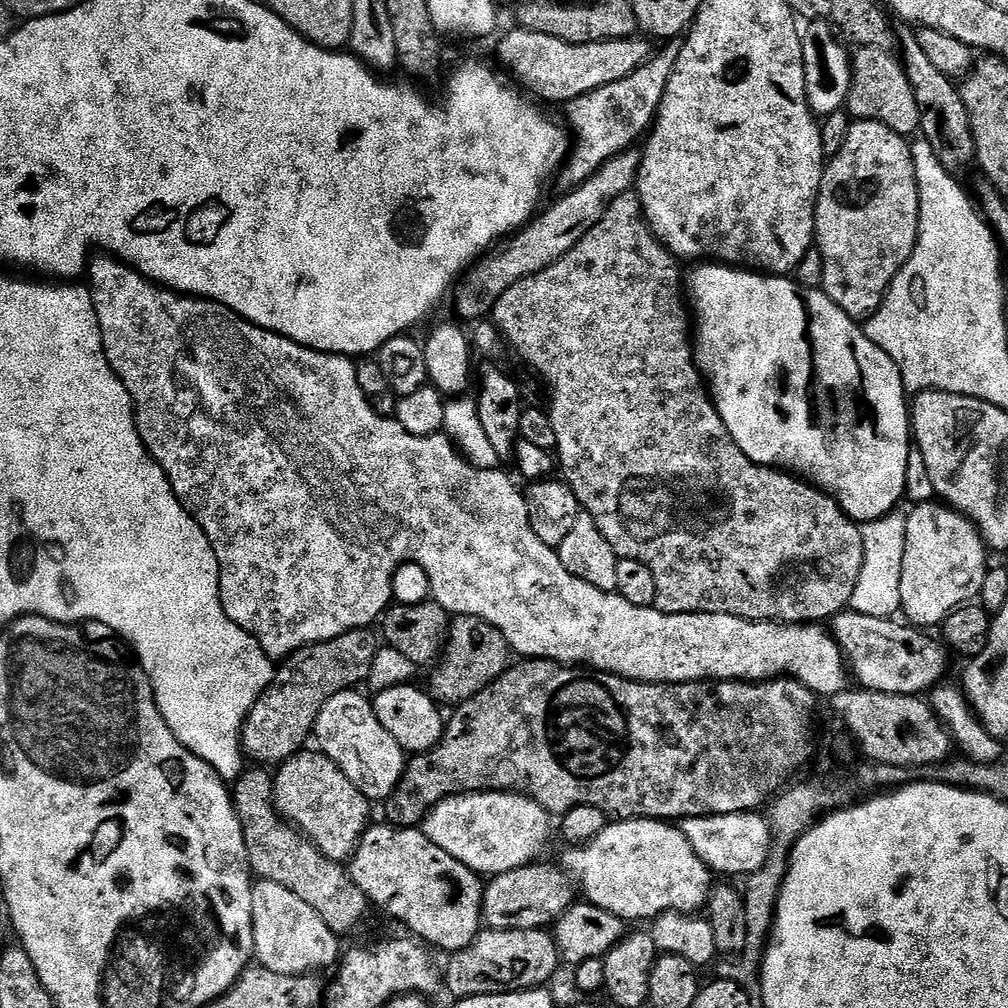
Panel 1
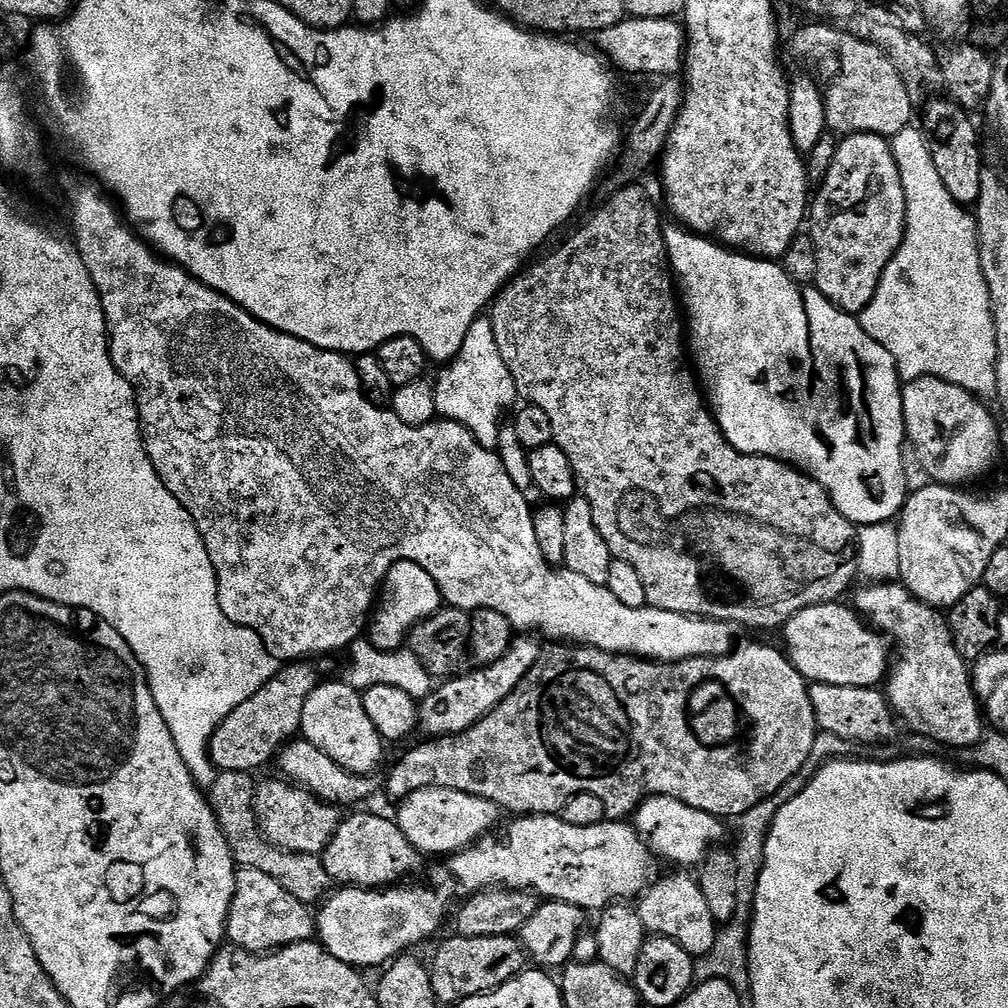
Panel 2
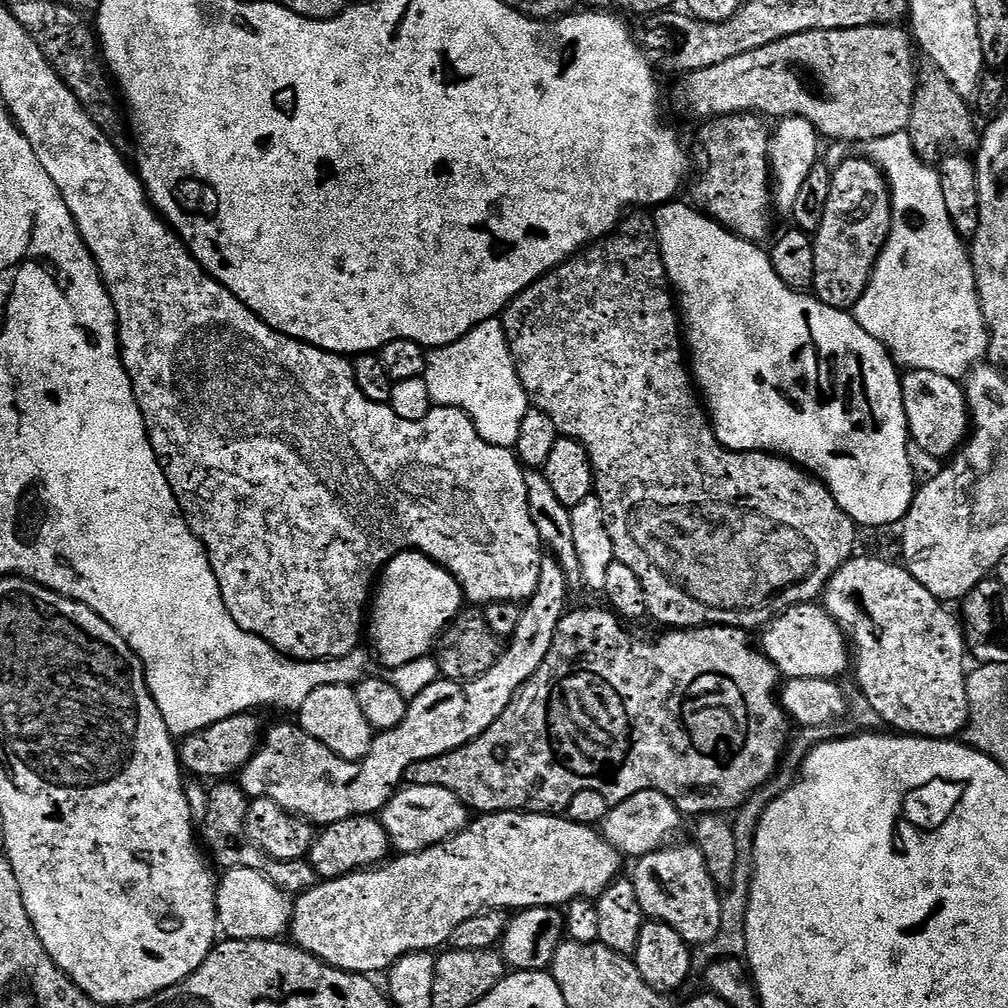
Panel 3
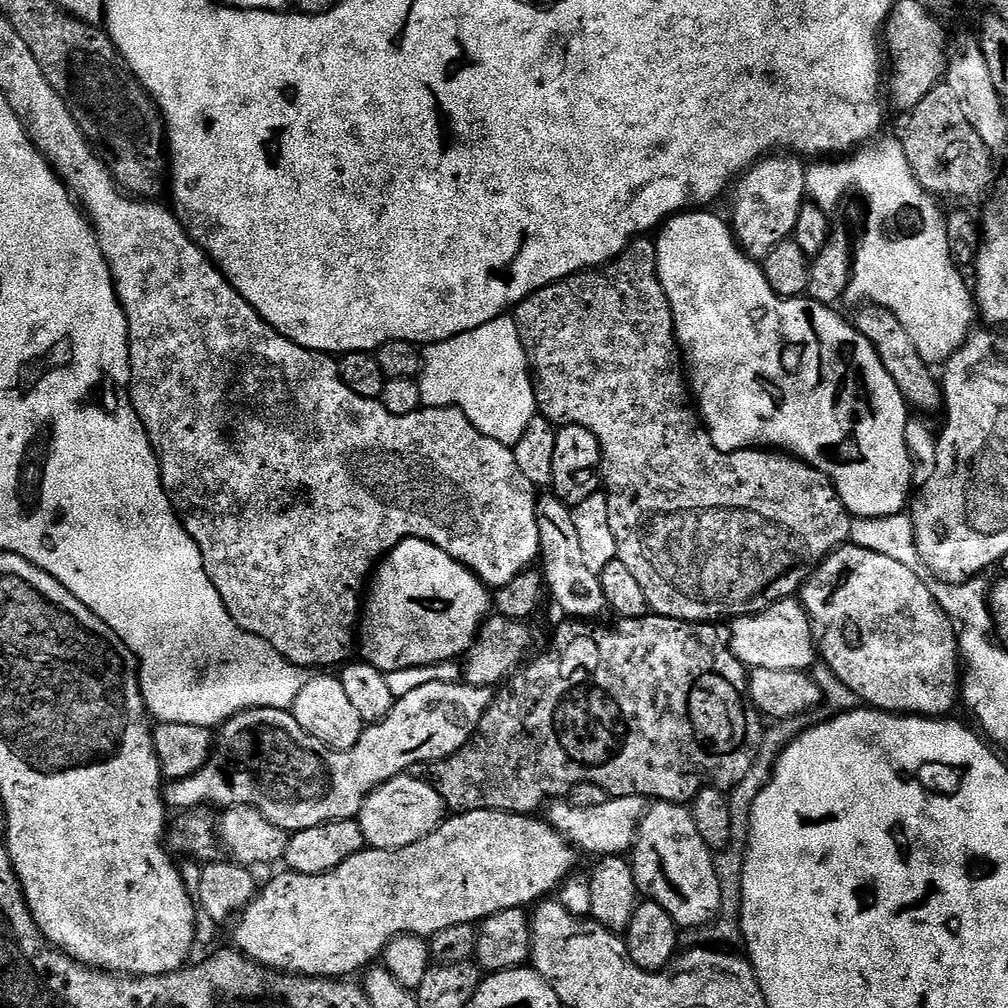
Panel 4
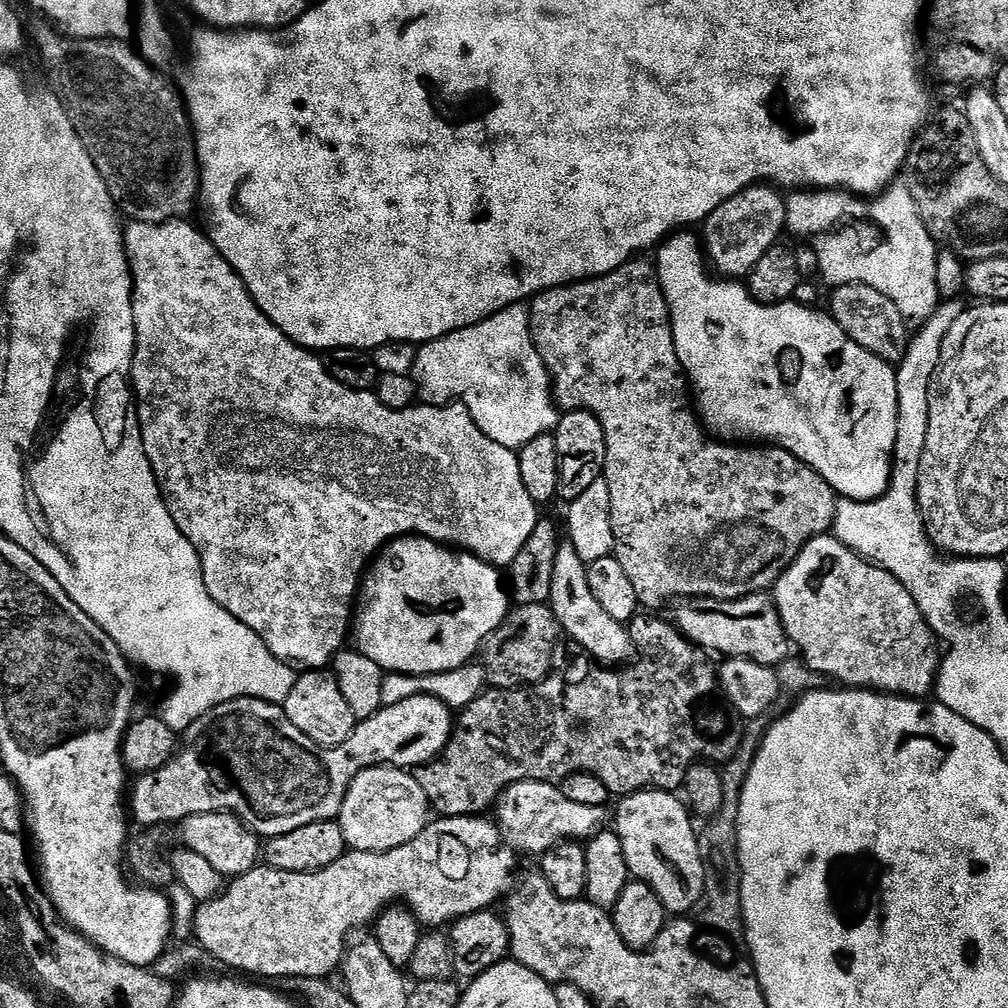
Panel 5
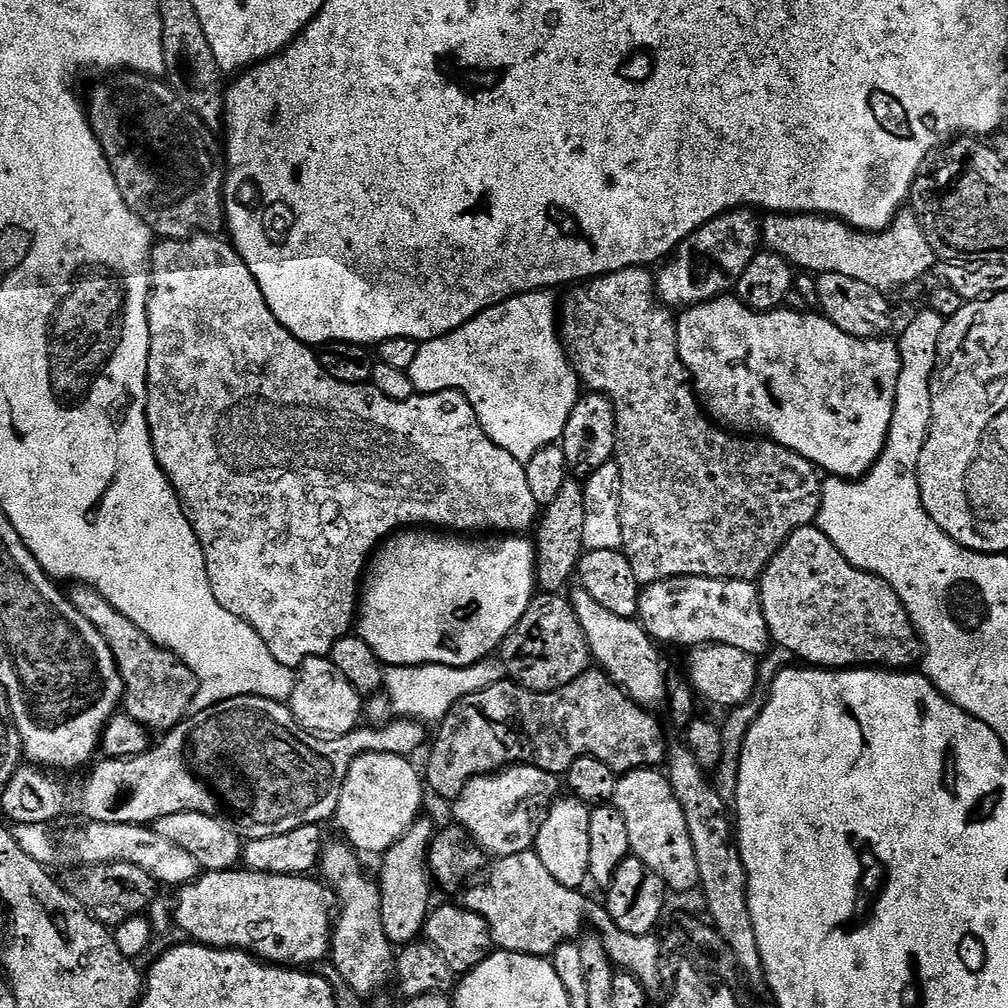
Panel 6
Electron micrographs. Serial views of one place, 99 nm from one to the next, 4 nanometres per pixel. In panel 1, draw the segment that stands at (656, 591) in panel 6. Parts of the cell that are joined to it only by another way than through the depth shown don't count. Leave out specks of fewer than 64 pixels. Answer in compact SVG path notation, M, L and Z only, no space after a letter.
M845 610L831 618L830 631L844 651L855 683L857 680L860 683L857 685L869 692L923 697L947 677L944 675L948 672L949 649L937 637L936 641L927 631L899 619L874 618L870 614Z

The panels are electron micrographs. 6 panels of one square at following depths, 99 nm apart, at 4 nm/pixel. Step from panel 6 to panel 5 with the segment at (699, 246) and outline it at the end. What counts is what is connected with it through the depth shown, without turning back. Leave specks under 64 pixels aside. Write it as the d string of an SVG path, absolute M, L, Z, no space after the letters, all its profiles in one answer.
M761 182L753 187L742 190L738 194L734 194L734 198L730 198L726 202L722 202L722 206L715 208L708 215L708 219L703 221L702 229L702 248L706 253L707 259L710 261L711 267L717 268L719 275L724 278L744 278L749 272L754 270L754 266L758 266L758 261L762 259L762 254L766 254L766 250L770 250L781 239L780 235L786 232L786 200L775 187L769 186L767 183Z

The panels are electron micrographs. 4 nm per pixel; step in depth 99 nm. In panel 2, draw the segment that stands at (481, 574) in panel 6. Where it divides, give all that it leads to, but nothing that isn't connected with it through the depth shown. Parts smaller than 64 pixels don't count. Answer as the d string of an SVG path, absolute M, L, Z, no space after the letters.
M400 560L388 571L388 577L384 579L378 607L366 632L367 639L371 640L378 650L399 652L411 637L413 628L422 621L429 620L441 607L440 587L434 582L434 578L430 578L430 574L420 564Z

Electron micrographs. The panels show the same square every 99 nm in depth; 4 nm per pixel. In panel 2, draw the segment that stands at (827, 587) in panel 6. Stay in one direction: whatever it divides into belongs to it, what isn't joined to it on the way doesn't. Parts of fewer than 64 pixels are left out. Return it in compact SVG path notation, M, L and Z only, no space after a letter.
M872 582L867 586L856 596L856 611L873 628L891 637L894 644L896 639L904 655L886 680L888 702L897 717L914 731L953 750L973 748L981 743L986 736L982 704L973 687L969 661L964 661L959 652L961 649L946 623L945 613L921 602L903 583Z

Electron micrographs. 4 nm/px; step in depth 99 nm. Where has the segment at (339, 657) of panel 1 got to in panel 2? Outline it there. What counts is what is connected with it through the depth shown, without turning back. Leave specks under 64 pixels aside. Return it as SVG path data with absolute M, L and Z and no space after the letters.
M292 662L281 667L276 673L275 680L269 682L265 688L258 690L254 698L250 698L232 712L227 719L216 729L212 736L210 745L210 755L213 765L220 772L247 772L256 774L259 768L264 768L268 763L275 761L279 757L282 746L287 745L301 731L302 716L304 707L308 701L308 696L318 687L316 681L316 668L312 662Z

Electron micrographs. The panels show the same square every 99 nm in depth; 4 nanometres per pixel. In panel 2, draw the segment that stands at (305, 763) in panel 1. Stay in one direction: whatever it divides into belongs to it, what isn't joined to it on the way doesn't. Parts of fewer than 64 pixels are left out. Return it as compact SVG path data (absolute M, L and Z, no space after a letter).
M283 778L261 783L256 791L256 814L264 836L283 852L297 852L314 856L324 849L342 827L341 809L326 800L319 800L307 788L299 787Z

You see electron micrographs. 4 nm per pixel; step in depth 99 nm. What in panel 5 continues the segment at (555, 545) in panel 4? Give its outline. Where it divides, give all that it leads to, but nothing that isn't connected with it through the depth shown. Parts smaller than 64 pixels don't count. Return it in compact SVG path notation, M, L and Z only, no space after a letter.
M561 543L558 550L558 562L554 562L554 587L550 589L550 607L558 618L563 635L568 636L580 648L585 648L591 659L605 666L624 666L633 659L634 645L632 633L623 624L619 624L606 609L594 598L590 590L588 565L578 558L578 550L572 543Z

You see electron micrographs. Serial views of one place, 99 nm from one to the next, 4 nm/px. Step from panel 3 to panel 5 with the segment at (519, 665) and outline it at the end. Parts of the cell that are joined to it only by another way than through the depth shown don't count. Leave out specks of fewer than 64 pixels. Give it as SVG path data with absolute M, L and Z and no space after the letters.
M415 696L414 698L406 698L406 702L398 702L397 704L389 704L380 708L374 715L357 723L356 729L350 734L350 738L346 742L342 742L336 748L327 748L318 742L314 742L310 738L306 738L306 734L302 734L302 730L298 730L298 726L294 726L294 722L290 722L290 718L286 718L283 707L278 704L271 704L265 700L258 698L238 698L230 702L222 702L218 706L214 706L206 714L202 714L202 718L198 718L198 722L194 722L182 736L182 747L177 751L172 759L168 760L166 766L162 766L156 772L145 772L139 777L140 780L131 785L130 788L130 816L133 821L136 820L143 826L169 826L175 822L182 822L186 817L194 814L210 814L211 812L233 812L238 819L244 821L257 836L261 838L271 838L281 836L282 834L290 834L290 830L298 830L298 826L310 826L310 822L318 822L319 820L336 820L342 810L342 804L346 798L346 794L350 790L350 786L354 782L354 778L358 778L358 774L362 774L362 770L370 770L371 768L403 768L405 770L415 770L422 764L428 764L435 756L439 756L441 750L448 745L448 739L452 737L454 727L454 712L448 705L443 704L438 698L433 696Z

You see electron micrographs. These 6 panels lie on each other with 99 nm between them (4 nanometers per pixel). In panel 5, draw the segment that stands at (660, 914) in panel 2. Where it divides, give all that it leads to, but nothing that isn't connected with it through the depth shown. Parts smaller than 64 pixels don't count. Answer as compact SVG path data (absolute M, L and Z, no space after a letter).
M657 788L632 792L623 797L619 804L620 809L614 812L615 820L617 816L616 824L614 820L614 830L622 842L622 850L626 853L626 866L629 873L635 879L641 880L643 884L652 887L669 914L692 914L704 896L709 869L706 867L705 853L700 847L698 828L692 825L694 816L689 805L676 792L663 792Z

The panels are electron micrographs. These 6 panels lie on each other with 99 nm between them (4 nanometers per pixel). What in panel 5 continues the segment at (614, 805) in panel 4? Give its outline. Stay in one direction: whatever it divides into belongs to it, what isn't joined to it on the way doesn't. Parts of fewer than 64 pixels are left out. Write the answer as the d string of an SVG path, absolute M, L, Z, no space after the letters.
M523 780L510 786L500 795L498 827L507 843L519 853L537 852L543 854L568 841L587 842L594 834L605 831L604 824L610 820L605 806L581 806L566 798L563 787L546 780Z

